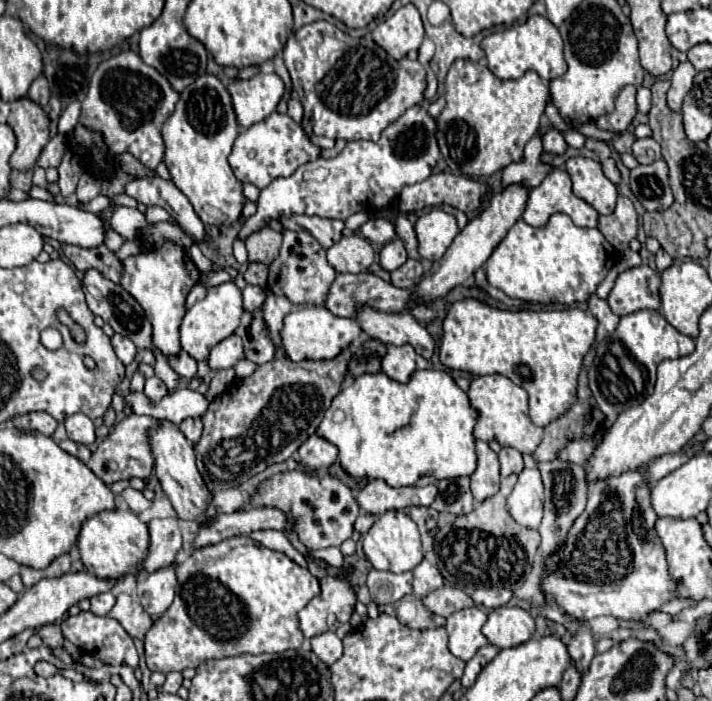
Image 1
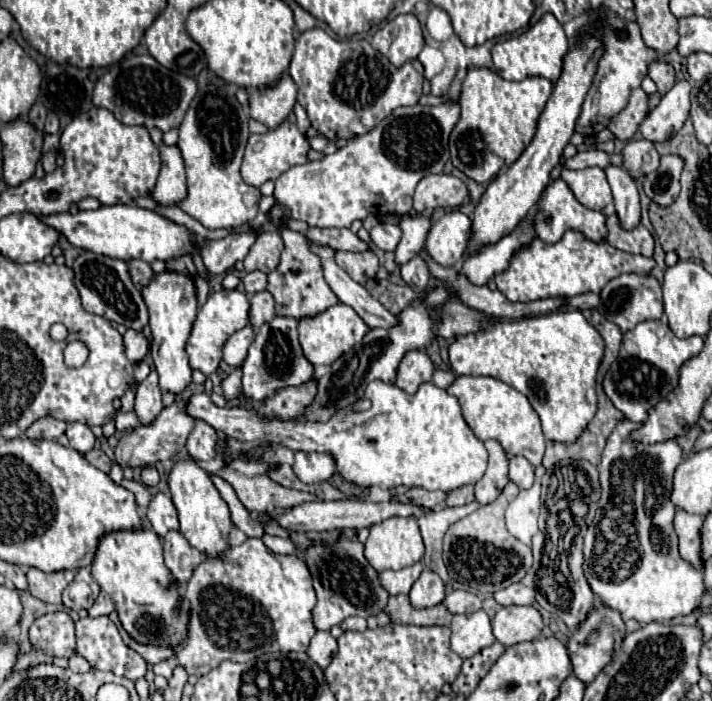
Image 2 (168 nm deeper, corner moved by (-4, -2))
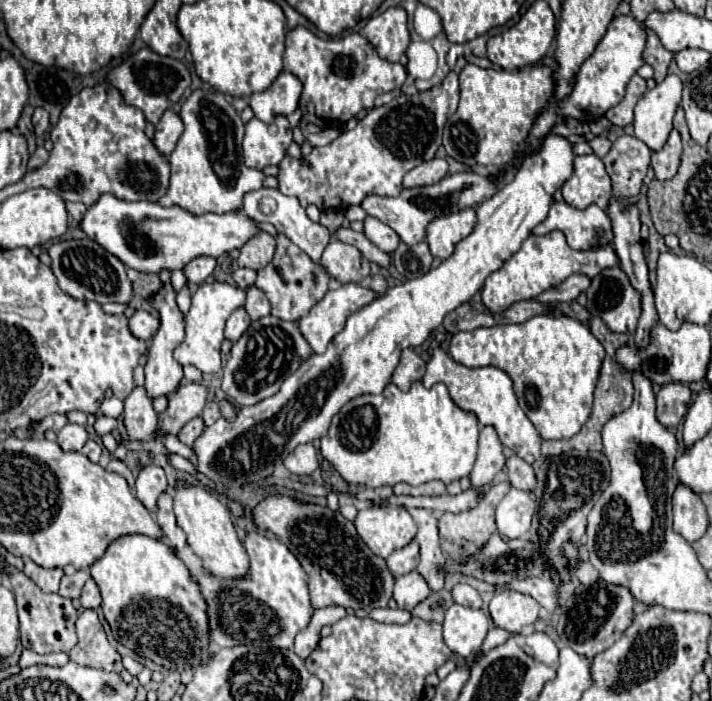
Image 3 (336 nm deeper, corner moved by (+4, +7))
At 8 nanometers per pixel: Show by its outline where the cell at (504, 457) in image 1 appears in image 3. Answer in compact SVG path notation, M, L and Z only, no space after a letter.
M513 454L513 456L507 458L505 466L507 466L507 474L509 474L511 486L533 492L533 488L535 488L535 472L533 472L531 464L527 464L523 458Z

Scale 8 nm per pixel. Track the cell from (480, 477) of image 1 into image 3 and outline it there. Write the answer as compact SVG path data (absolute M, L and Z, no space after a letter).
M483 426L479 434L479 452L475 466L469 474L471 486L473 488L483 488L489 486L495 476L503 470L505 466L505 456L503 456L503 444L495 432L493 426Z

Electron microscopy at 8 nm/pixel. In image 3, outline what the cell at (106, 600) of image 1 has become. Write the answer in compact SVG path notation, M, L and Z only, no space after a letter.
M87 580L85 586L83 586L83 594L81 594L81 606L83 608L93 608L97 610L101 606L101 594L99 594L99 588L95 584L95 580Z

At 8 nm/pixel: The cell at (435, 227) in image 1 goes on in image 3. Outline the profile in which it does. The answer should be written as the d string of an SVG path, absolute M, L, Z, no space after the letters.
M465 208L459 212L451 212L445 216L437 216L427 224L427 244L433 258L449 258L453 254L455 244L465 238L475 224L475 210Z

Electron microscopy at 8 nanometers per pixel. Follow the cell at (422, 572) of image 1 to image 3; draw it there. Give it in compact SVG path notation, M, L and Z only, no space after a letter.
M413 570L413 572L409 572L409 574L395 580L393 600L403 610L413 610L429 594L431 594L431 590L429 590L425 578L417 570Z

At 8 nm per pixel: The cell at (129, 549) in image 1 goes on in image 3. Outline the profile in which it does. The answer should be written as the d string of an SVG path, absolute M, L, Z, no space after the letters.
M143 534L121 536L107 546L105 554L97 562L93 562L89 572L101 590L101 608L111 626L111 632L123 646L169 670L183 670L189 666L195 668L211 658L209 632L205 632L205 602L201 600L201 590L191 578L187 566L173 554L167 542Z

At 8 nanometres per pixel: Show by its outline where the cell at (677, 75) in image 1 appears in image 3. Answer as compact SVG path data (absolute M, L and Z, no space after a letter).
M667 74L661 84L645 92L635 106L635 136L651 150L661 150L673 130L673 116L681 102L681 80Z

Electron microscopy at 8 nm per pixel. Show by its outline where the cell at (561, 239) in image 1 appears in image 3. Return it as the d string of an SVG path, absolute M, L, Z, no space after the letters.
M559 230L549 232L545 236L529 236L519 252L515 252L497 272L489 274L489 278L485 280L485 286L481 290L483 304L491 312L501 312L503 308L507 308L513 302L531 300L533 296L545 292L547 288L561 284L563 280L567 280L573 274L583 274L587 278L595 278L601 270L617 266L617 264L619 264L619 258L611 244L599 246L599 248L589 248L589 250L573 250Z

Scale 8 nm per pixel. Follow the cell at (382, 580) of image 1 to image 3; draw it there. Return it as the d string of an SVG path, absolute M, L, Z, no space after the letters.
M413 540L405 548L399 548L397 552L393 552L385 562L387 562L389 570L393 572L393 576L399 578L405 572L415 570L417 568L417 560L419 560L419 548L417 548L417 542Z

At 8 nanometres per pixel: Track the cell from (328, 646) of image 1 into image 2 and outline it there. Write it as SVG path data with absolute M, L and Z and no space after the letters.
M317 631L309 643L309 649L307 649L307 655L321 667L325 669L333 655L337 653L337 641L331 637L329 631Z

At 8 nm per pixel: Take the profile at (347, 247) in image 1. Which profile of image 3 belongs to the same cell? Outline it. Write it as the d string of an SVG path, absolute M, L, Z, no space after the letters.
M331 240L323 252L321 264L329 276L341 284L363 282L369 276L369 260L351 244Z

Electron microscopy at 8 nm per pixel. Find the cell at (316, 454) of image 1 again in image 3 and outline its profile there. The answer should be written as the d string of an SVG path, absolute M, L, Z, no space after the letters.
M301 444L297 446L293 452L289 452L289 456L285 458L285 468L297 476L309 476L317 470L319 466L319 458L317 458L317 450L313 444Z

